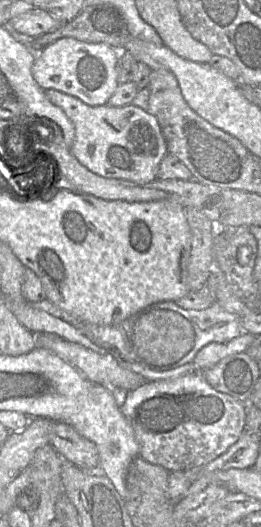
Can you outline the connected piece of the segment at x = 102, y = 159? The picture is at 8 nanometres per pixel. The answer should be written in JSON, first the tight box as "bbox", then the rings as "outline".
{"bbox":[45,90,168,182],"outline":[[[45,90],[45,96],[61,108],[73,123],[75,138],[70,152],[89,171],[104,178],[134,182],[152,182],[157,179],[159,165],[168,150],[154,115],[132,104],[122,107],[107,104],[89,106],[57,90]]]}

